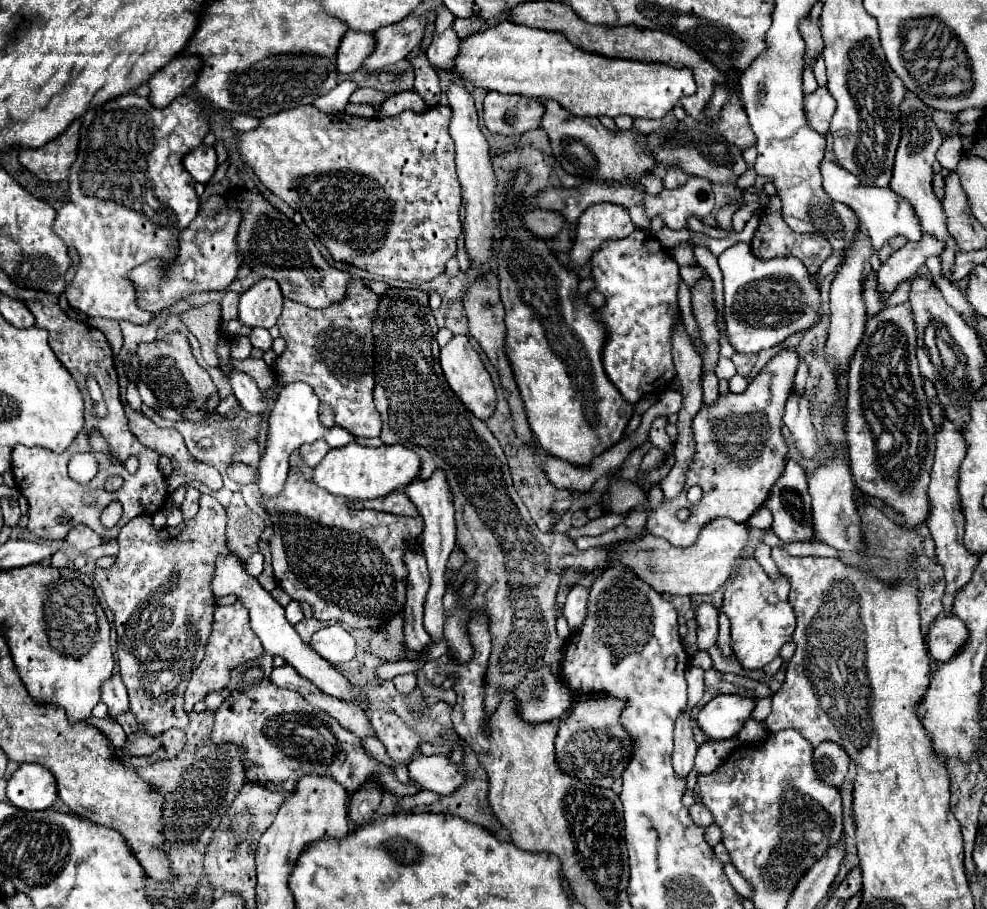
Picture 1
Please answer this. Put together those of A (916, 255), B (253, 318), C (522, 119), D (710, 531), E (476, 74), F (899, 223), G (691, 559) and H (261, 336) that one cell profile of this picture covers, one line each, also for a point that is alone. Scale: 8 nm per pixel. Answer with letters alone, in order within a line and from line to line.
A
B
C
D G
E
F
H

